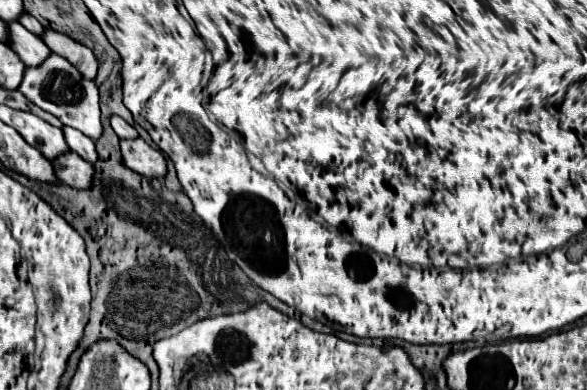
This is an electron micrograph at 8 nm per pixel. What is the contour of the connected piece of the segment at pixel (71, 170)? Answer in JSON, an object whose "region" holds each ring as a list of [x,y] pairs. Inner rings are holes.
{"region":[[[69,151],[69,155],[61,155],[57,163],[53,163],[57,179],[73,189],[91,189],[95,169],[91,163],[85,163],[77,153]]]}

